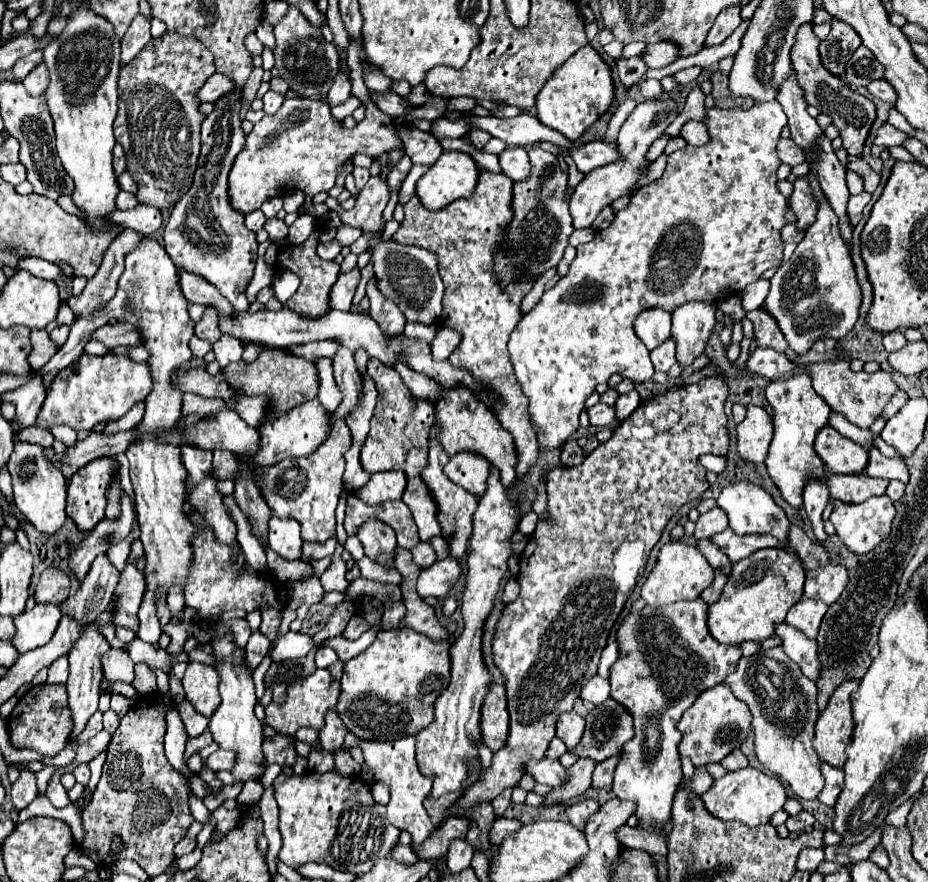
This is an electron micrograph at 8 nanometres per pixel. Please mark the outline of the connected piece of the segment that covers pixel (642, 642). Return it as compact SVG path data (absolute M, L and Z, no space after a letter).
M703 599L679 601L665 607L645 607L639 615L631 613L625 617L623 625L617 631L617 641L621 647L621 659L611 669L611 697L621 703L635 719L635 737L623 745L623 759L615 769L613 793L619 799L633 801L637 805L635 817L639 819L641 829L653 831L661 835L667 821L671 821L671 807L675 791L683 779L681 773L681 757L677 745L681 741L681 733L677 731L677 723L683 713L695 703L695 699L713 685L723 683L723 679L735 671L737 661L741 659L739 647L721 645L713 641L709 627L705 625L709 615L709 605Z

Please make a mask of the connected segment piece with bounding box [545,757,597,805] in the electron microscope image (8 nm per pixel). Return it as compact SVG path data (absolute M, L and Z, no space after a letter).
M587 757L579 759L573 767L567 769L569 781L561 787L561 789L553 789L545 799L545 805L553 805L553 803L561 803L567 801L575 795L585 793L585 789L591 787L591 777L593 777L593 769L597 767L597 761L589 761Z

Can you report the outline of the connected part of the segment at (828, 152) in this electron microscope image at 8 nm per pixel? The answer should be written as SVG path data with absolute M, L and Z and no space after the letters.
M821 137L819 145L823 149L823 157L821 157L819 163L813 165L813 169L817 169L821 189L827 195L829 203L833 205L833 209L835 209L835 213L839 217L841 237L851 247L853 225L849 223L849 215L847 215L847 209L845 209L845 205L849 201L849 189L847 189L847 183L845 183L845 167L835 157L835 151L833 151L831 141L827 137Z

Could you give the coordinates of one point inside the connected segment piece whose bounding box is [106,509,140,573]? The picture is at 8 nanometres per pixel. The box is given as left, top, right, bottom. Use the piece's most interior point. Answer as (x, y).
(118, 553)

